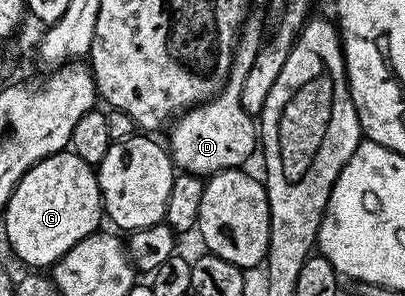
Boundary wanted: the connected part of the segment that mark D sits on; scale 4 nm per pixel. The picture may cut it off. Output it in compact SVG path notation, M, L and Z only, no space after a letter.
M254 16L248 17L239 31L235 56L231 60L231 72L222 90L207 102L200 102L198 106L183 111L170 123L169 153L172 162L182 173L210 176L222 170L233 170L242 167L243 161L254 150L256 153L257 126L252 115L247 114L245 108L241 108L241 84L245 84L249 68L253 68L253 60L264 38L262 20Z

